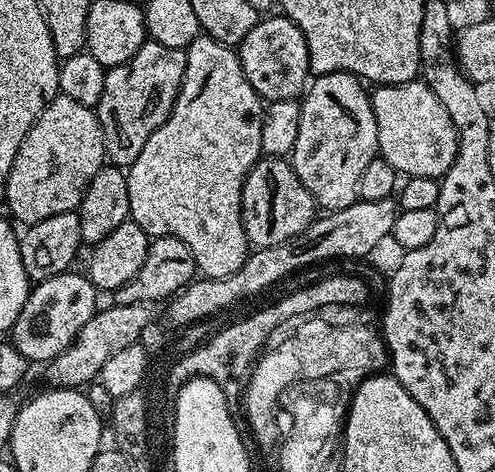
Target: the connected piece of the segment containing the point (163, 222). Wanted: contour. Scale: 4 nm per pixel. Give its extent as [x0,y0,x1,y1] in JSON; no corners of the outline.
[126,33,264,279]

